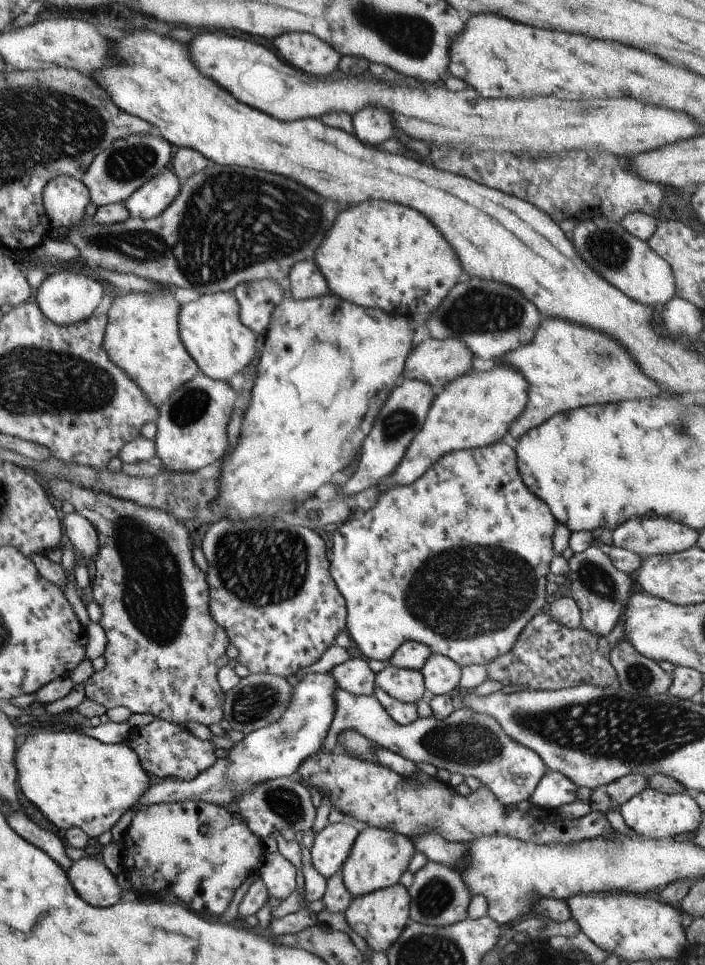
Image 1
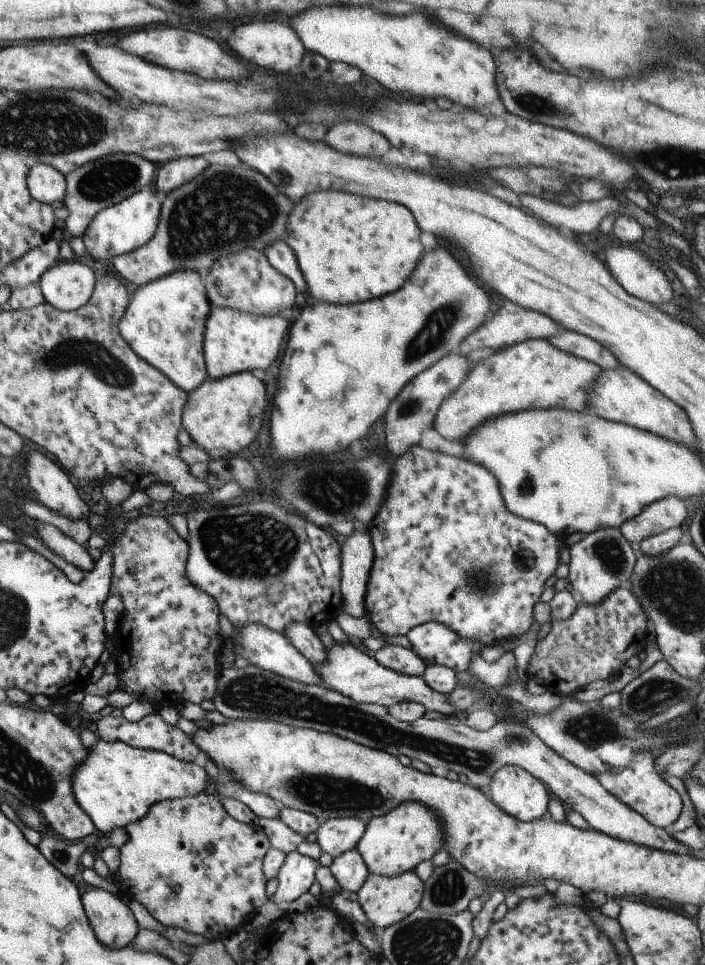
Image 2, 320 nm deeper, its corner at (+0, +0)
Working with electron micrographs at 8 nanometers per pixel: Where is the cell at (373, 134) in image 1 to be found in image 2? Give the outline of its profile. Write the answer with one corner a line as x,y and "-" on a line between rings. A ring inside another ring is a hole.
351,122
331,126
323,142
341,154
369,156
369,158
379,158
389,150
389,144
383,136
375,134
373,130
361,124
351,124

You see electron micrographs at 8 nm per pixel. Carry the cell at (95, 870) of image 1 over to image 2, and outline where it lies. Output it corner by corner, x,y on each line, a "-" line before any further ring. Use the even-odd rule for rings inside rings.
91,889
81,896
93,934
105,948
125,948
137,934
137,923
127,904
105,889

